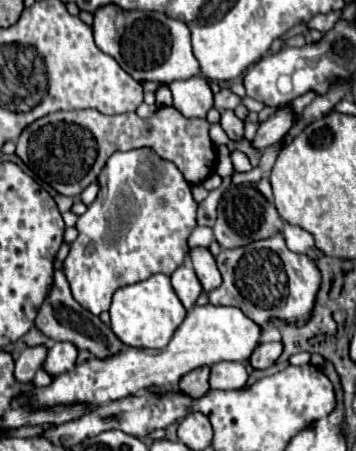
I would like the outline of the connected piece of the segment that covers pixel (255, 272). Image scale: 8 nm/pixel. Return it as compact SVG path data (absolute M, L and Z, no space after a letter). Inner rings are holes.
M277 233L277 237L253 241L253 245L221 249L221 253L217 255L217 267L223 275L223 283L219 289L209 291L209 301L213 305L239 307L263 329L269 325L271 317L279 317L289 323L307 321L321 277L315 261L307 255L287 249L281 233Z

